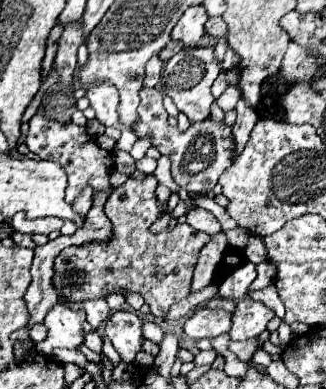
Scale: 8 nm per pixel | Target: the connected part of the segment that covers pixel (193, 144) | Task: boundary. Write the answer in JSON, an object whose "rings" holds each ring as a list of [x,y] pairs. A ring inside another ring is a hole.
{"rings":[[[140,89],[140,105],[138,105],[138,121],[134,123],[134,133],[138,139],[152,137],[152,147],[156,147],[162,155],[172,161],[172,177],[178,187],[186,189],[190,195],[200,195],[204,191],[214,189],[218,177],[234,163],[234,135],[232,127],[224,121],[204,119],[200,123],[192,123],[184,133],[178,127],[170,127],[166,121],[166,109],[162,107],[162,91],[160,89]],[[180,173],[190,175],[192,181],[180,181]]]}

